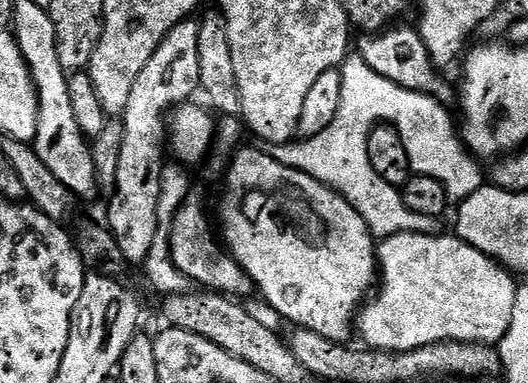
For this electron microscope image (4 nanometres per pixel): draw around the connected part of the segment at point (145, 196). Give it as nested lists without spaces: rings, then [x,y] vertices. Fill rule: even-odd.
[[[187,20],[176,24],[168,36],[152,52],[152,60],[144,64],[132,93],[128,95],[128,108],[121,114],[120,121],[124,128],[124,144],[120,148],[120,168],[116,172],[116,186],[114,193],[109,195],[110,222],[108,229],[114,234],[116,244],[120,244],[120,252],[125,256],[127,263],[145,263],[146,257],[152,252],[154,242],[160,237],[158,230],[158,201],[162,195],[162,149],[165,151],[168,146],[168,115],[175,108],[189,103],[190,98],[200,90],[200,51],[198,45],[198,22]]]

